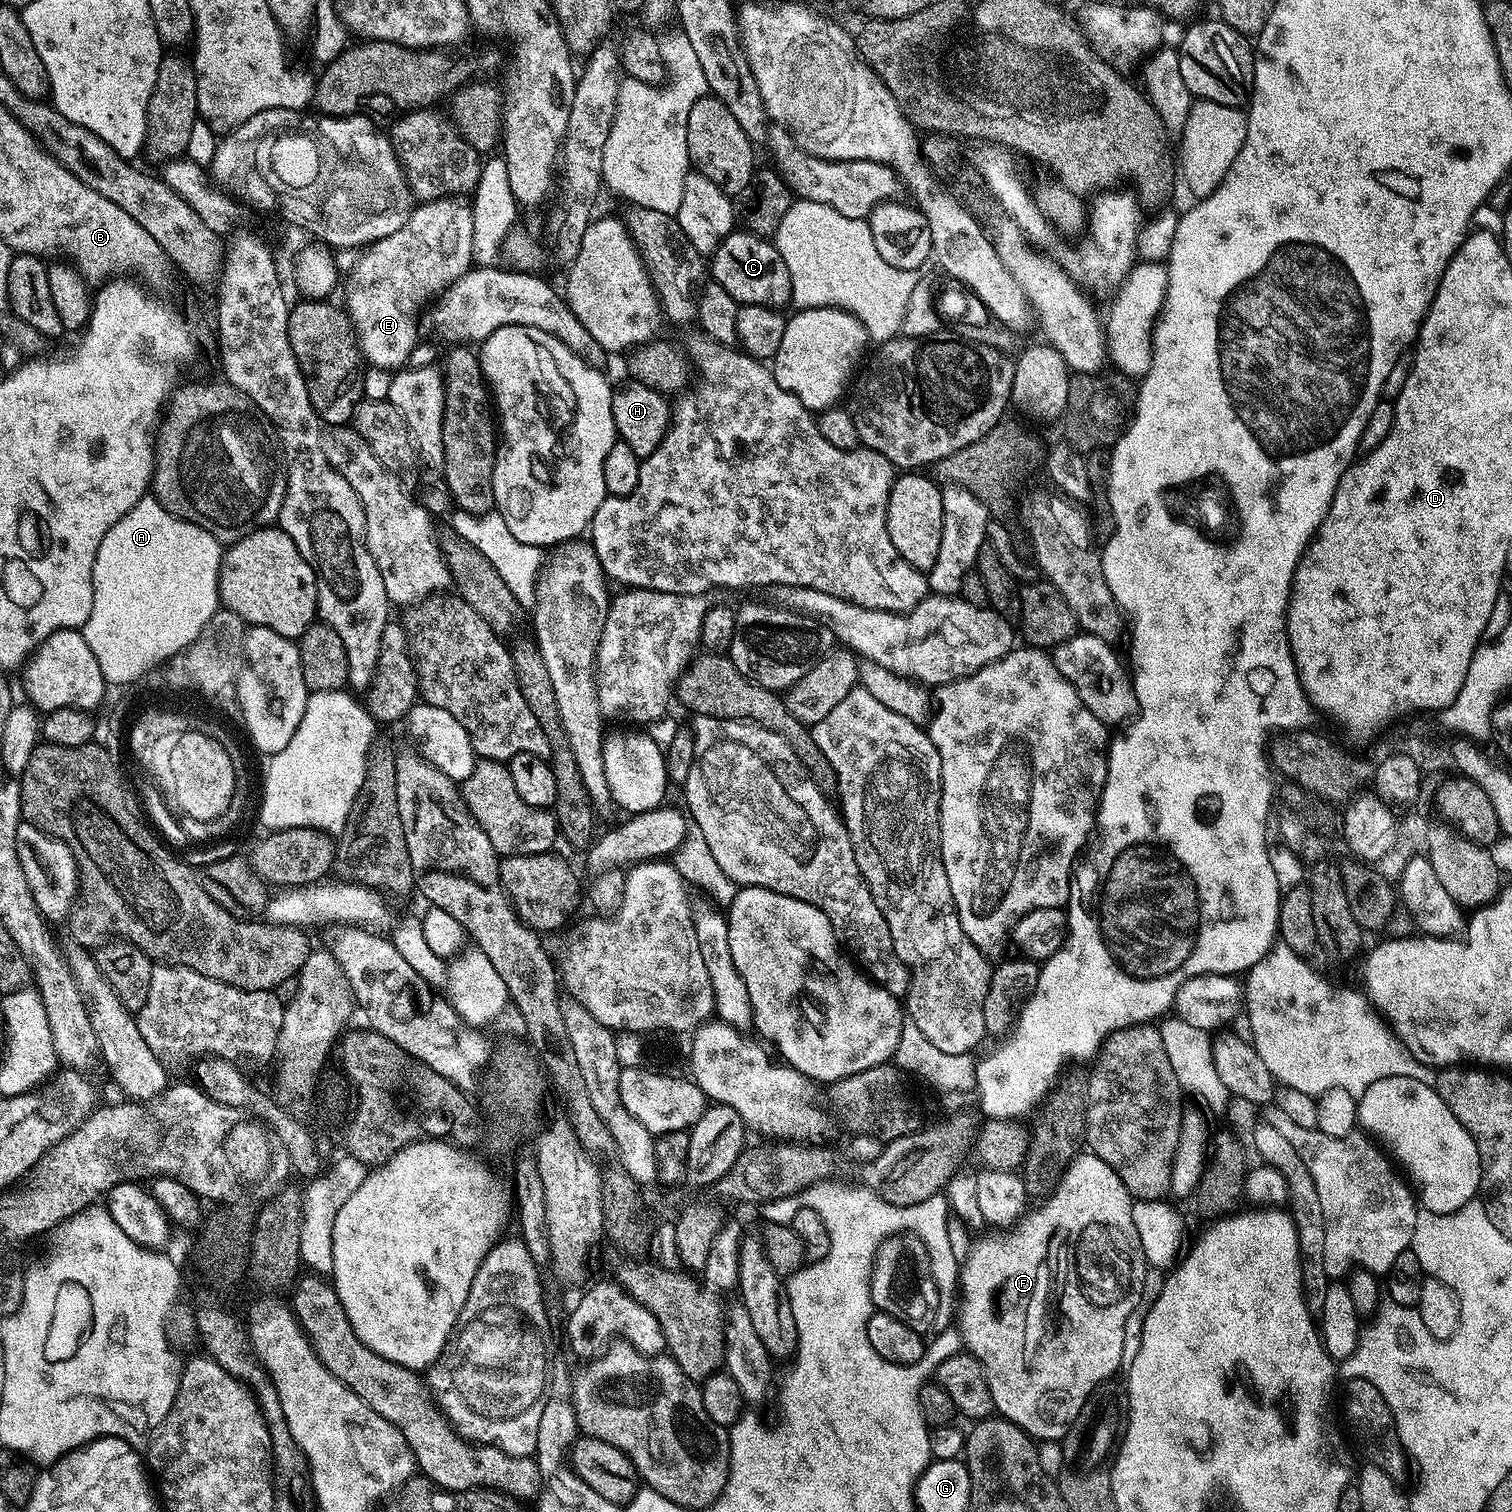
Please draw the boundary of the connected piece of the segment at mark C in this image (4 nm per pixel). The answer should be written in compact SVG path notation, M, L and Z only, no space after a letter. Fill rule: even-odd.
M733 230L711 253L710 276L739 305L761 304L780 310L792 298L790 270L786 270L786 262L782 262L782 254L778 254L775 243L747 230Z

